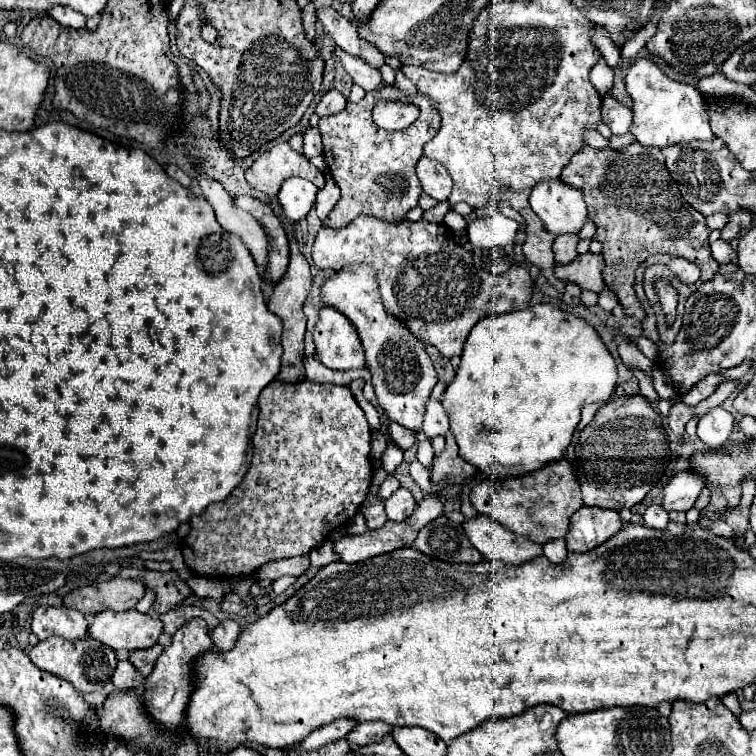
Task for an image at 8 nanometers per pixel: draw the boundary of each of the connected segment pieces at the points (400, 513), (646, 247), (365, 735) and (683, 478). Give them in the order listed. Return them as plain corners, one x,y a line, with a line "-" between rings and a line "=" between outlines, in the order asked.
399,488
397,492
393,492
393,496
389,496
385,500
387,518
393,522
401,522
401,520
409,518
409,514
413,510
415,510
415,498
407,488
=
639,142
623,150
593,150
585,146
571,158
569,166
565,166
561,180
581,188
585,196
589,218
597,226
595,238
599,240
601,236
603,244
603,278
607,288
617,294
627,316
633,316
639,322
645,318
635,294
635,270
651,254
663,252
695,262
701,268
701,282
707,282
717,272
719,264
711,256
707,240
711,230
707,228
703,214
681,198
677,184
665,168
661,150
641,146
=
361,722
357,724
345,738
351,742
351,744
357,744
357,746
367,746
367,744
373,744
373,742
379,742
385,734
389,734
393,728
385,722
=
679,472
675,474
669,484
663,488
663,502
661,506
671,512
671,510
679,510
679,512
687,512
689,508
693,508
699,492
703,490
705,482
693,474
693,472

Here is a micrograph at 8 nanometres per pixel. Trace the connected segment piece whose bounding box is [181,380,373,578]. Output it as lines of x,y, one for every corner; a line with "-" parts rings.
273,380
263,388
259,408
259,422
251,440
253,458
241,486
225,502
209,504
203,514
193,516
191,532
181,544
185,564
199,576
241,576
251,574
271,560
309,554
313,546
321,544
337,526
347,524
357,514
371,484
371,430
347,386
315,384
309,380
299,384

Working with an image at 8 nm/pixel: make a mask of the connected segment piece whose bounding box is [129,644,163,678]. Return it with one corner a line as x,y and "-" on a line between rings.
157,644
149,650
133,650
129,652
129,660
133,662
133,666
143,674
143,678
147,678
155,666
155,660
159,658
159,654
163,652
163,646

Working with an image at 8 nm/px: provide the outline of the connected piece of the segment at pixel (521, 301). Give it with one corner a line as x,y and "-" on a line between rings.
357,216
345,228
321,228
313,244
313,262
321,270
339,272
349,264
367,264
375,270
387,314
401,320
423,344
431,344
443,358
459,356
471,328
489,314
505,314
529,306
533,280
523,266
501,276
475,270
471,254
459,246
445,224
385,222

